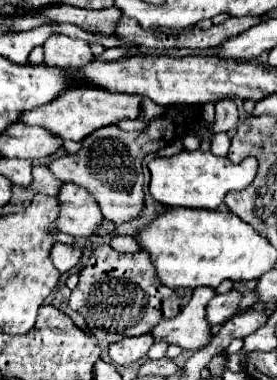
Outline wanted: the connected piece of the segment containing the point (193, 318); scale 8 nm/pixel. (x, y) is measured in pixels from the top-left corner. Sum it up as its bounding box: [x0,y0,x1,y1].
[151,289,215,351]

